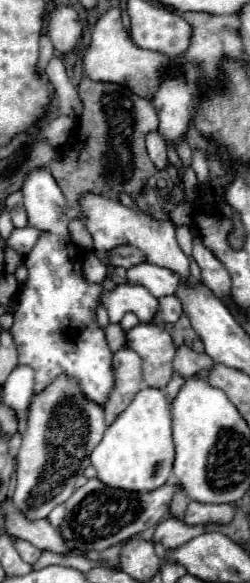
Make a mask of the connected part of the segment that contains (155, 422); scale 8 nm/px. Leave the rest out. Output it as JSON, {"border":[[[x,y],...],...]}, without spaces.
{"border":[[[143,388],[133,404],[105,430],[103,440],[91,452],[91,466],[97,470],[97,480],[127,492],[153,492],[161,488],[173,472],[173,440],[171,412],[163,390]]]}

